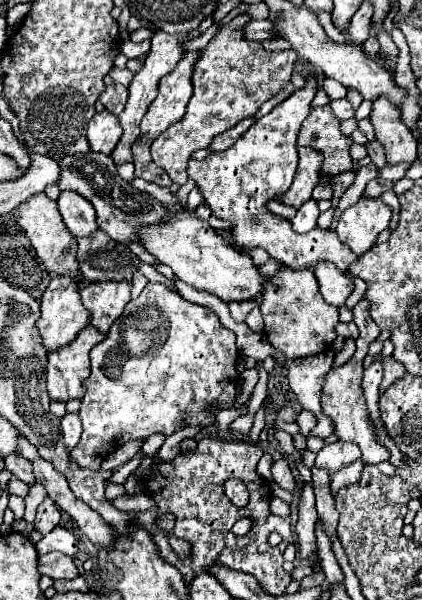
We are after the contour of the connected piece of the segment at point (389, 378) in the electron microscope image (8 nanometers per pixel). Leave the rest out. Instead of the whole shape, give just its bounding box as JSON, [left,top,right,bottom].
[380,356,406,392]

